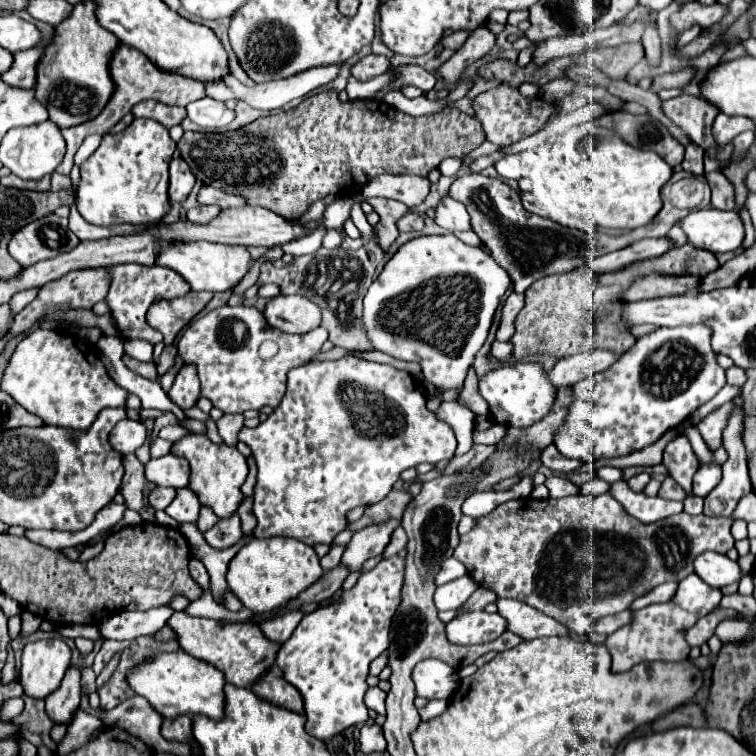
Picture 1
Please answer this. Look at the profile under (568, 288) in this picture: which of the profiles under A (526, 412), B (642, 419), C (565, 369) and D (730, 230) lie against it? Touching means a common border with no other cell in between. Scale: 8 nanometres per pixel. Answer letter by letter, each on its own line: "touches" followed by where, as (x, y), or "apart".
A: touches (520, 361)
B: touches (630, 348)
C: touches (591, 351)
D: touches (700, 248)

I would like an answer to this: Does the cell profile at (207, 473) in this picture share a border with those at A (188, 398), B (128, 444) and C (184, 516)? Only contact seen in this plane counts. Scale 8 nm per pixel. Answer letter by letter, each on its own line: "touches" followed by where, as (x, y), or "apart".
A: apart
B: apart
C: touches (195, 494)

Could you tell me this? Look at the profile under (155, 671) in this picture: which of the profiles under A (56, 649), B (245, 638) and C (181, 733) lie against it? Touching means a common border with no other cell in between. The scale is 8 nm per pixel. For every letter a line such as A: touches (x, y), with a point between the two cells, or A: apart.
A: apart
B: touches (205, 662)
C: touches (176, 716)

